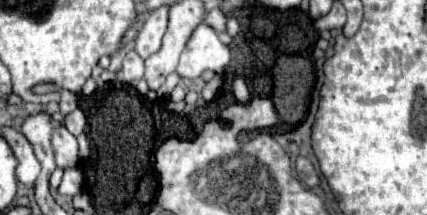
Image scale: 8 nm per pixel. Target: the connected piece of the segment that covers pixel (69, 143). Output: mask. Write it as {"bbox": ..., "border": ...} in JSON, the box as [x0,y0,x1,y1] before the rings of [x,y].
{"bbox":[53,127,79,169],"border":[[[57,127],[53,131],[53,151],[55,151],[55,161],[57,167],[67,169],[67,167],[75,167],[79,161],[79,143],[75,139],[75,135],[71,135],[67,131],[67,127]]]}

